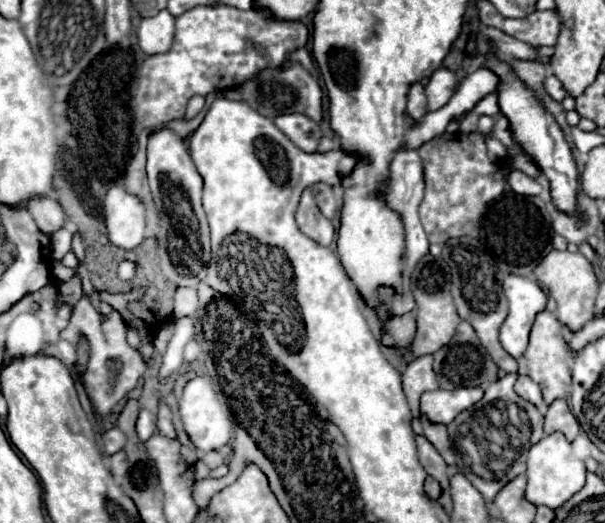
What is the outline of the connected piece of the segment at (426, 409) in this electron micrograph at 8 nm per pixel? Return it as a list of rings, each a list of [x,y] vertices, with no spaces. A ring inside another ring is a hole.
[[[459,387],[455,391],[427,391],[421,395],[421,413],[435,423],[451,423],[461,411],[483,397],[483,387]]]

